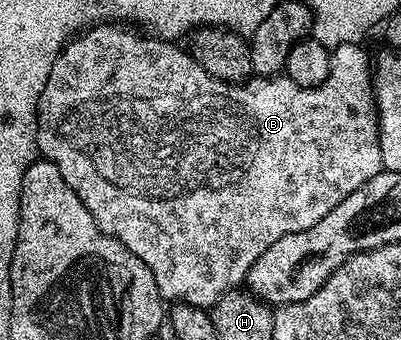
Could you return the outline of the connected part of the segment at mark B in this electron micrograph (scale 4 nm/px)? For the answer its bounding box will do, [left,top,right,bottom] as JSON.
[37,24,382,308]

